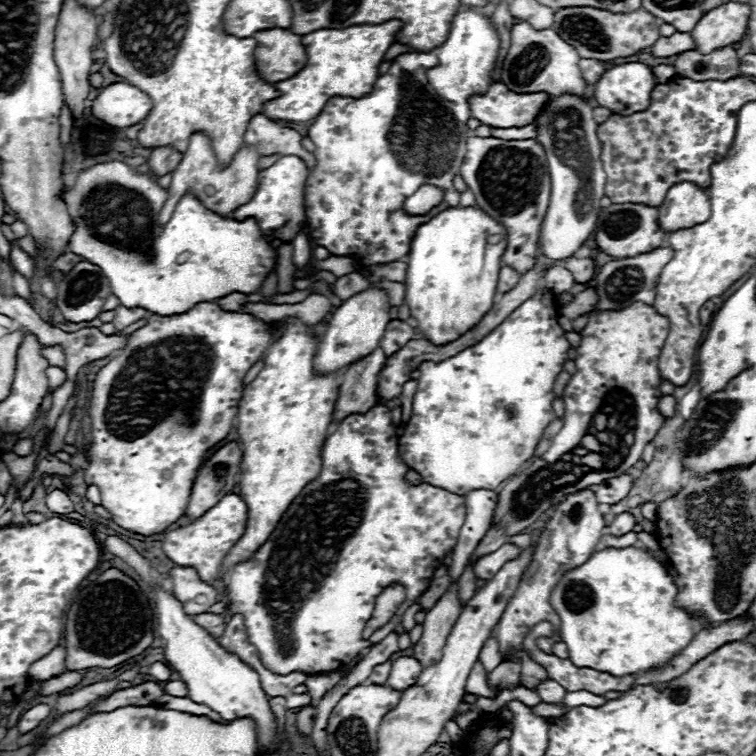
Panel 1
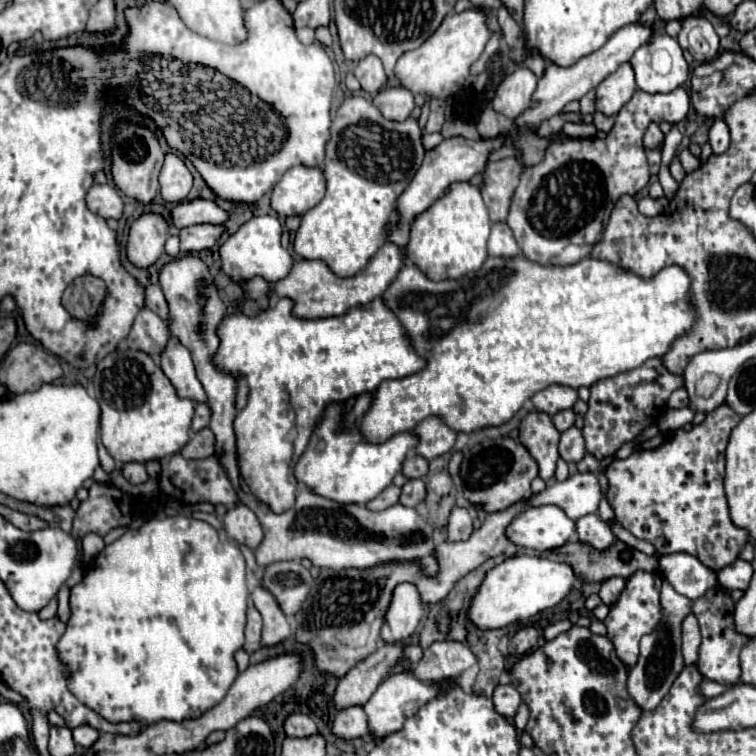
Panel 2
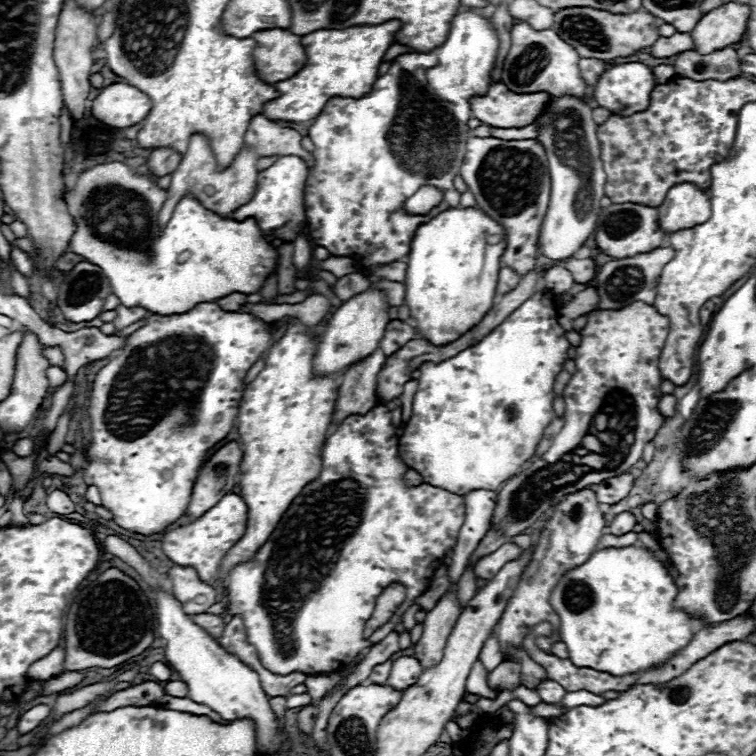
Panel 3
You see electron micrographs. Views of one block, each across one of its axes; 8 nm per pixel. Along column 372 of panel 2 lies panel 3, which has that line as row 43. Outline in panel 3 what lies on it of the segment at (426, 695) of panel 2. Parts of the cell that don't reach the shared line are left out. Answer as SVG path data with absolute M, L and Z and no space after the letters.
M728 2L708 14L704 14L696 28L692 30L692 40L696 40L696 52L714 52L716 48L726 48L744 38L750 8L746 4Z

